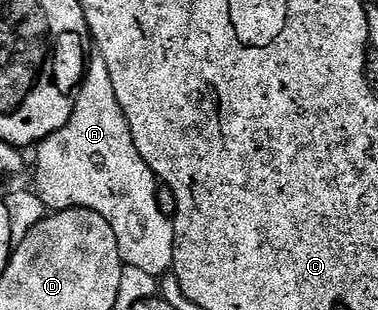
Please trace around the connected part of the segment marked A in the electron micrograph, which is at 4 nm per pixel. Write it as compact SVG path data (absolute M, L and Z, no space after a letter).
M95 60L88 65L85 71L83 85L79 88L79 97L75 99L75 110L71 113L71 119L60 130L49 135L44 142L38 143L35 152L35 185L33 185L33 190L39 195L39 198L44 202L48 211L54 212L56 210L74 210L78 208L80 210L91 210L94 214L99 215L110 226L111 231L114 232L115 238L118 240L119 258L122 259L126 267L139 269L147 273L147 275L156 278L162 277L161 274L166 271L168 273L174 267L175 229L168 229L166 223L163 222L164 216L162 216L162 211L160 210L161 198L159 198L158 192L155 191L155 186L157 187L156 176L152 170L147 169L145 160L137 152L131 130L127 126L122 108L117 104L117 96L113 92L111 77L103 61Z

